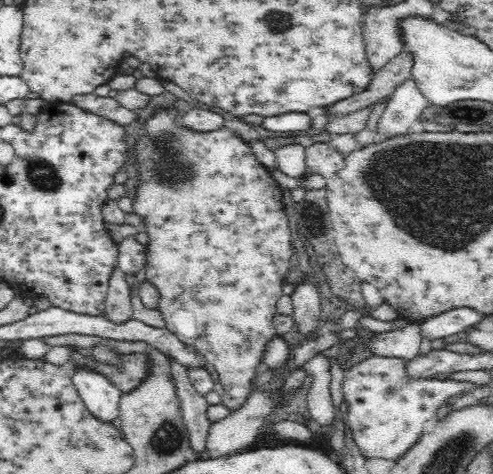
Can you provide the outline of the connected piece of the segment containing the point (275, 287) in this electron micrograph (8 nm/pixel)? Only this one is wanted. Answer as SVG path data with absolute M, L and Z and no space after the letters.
M166 108L154 114L150 120L146 120L146 136L152 138L166 138L166 136L176 136L176 150L178 150L178 168L174 164L168 164L160 174L147 177L141 181L140 188L134 199L134 208L136 214L142 216L143 223L148 230L148 260L147 271L145 272L149 282L160 292L160 314L164 316L168 330L173 332L184 344L192 346L194 350L200 352L200 356L206 356L206 360L216 368L219 376L219 389L223 395L222 403L228 411L238 412L246 406L246 402L252 398L252 394L258 388L255 388L255 376L258 374L258 368L261 367L261 359L264 354L266 343L277 335L272 320L277 313L276 303L284 295L283 287L286 283L286 276L290 268L290 260L294 256L292 248L292 232L290 232L290 223L288 223L287 208L282 204L282 192L277 182L274 182L271 171L262 163L258 162L254 151L248 142L244 141L240 135L224 127L214 132L198 132L187 128L181 123L181 112L175 108Z

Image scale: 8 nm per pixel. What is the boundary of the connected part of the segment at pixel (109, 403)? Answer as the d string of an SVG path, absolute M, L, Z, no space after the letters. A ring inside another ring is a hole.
M80 367L70 380L80 392L80 397L88 411L96 419L100 419L105 424L117 426L120 422L122 392L110 382L110 379L106 379L96 371Z

